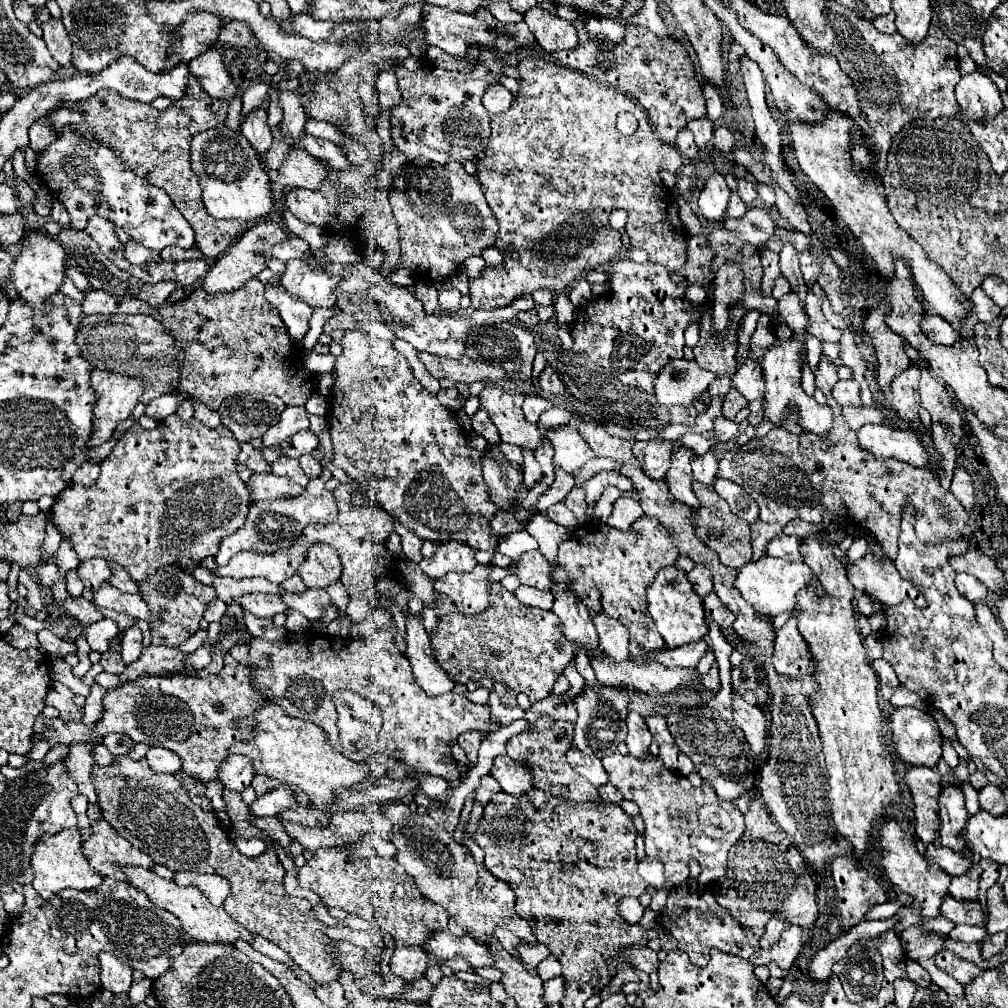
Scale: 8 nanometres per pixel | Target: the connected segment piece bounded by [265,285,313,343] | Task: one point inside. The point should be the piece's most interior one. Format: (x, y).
(295, 314)

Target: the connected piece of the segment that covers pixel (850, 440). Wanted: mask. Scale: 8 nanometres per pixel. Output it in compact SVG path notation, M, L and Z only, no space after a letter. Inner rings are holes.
M821 359L821 363L817 365L813 375L815 375L817 389L821 389L825 393L827 403L833 409L835 425L829 431L829 435L827 437L813 437L811 433L793 435L783 427L773 427L765 437L751 439L741 447L733 445L719 461L717 477L729 479L729 481L735 481L737 485L741 485L757 501L759 519L765 523L779 523L785 527L789 521L793 521L797 517L807 523L821 523L823 515L829 511L833 515L833 523L837 521L839 525L845 527L845 521L847 521L855 529L855 533L873 537L893 561L897 557L899 523L903 517L901 511L907 505L913 505L913 509L915 509L915 517L917 517L915 533L917 533L919 541L929 543L929 545L939 545L939 543L951 541L951 539L969 541L973 537L973 533L977 531L977 521L971 517L971 513L967 513L961 507L961 501L951 491L941 487L939 475L931 469L929 471L917 469L917 467L911 467L911 465L905 465L905 463L893 461L893 459L875 459L871 453L865 453L857 443L857 433L847 427L847 423L841 415L841 407L835 405L835 401L833 401L831 387L839 379L835 365L829 359Z

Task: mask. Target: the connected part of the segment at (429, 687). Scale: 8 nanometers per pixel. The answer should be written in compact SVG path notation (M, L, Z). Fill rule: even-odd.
M407 619L407 657L413 665L413 673L419 685L425 689L427 695L447 693L449 687L455 683L449 675L433 661L433 653L429 649L429 635L419 619Z

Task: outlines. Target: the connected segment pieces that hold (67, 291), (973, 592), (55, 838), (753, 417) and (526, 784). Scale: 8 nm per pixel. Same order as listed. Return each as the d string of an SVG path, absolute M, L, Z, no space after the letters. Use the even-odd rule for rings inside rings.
M65 277L65 281L63 281L63 285L61 285L61 293L67 295L69 299L73 299L73 301L79 303L79 305L81 305L81 301L83 301L83 291L79 291L79 289L71 283L71 279L67 279L67 277Z
M957 573L955 577L955 585L959 589L959 593L969 599L971 603L983 603L987 597L987 589L985 585L981 585L981 581L977 581L975 577L969 577L965 573Z
M77 795L73 799L73 807L78 816L78 827L75 829L65 829L57 835L41 835L41 839L35 845L33 851L33 869L35 869L35 879L33 879L33 889L43 897L51 899L57 895L61 889L77 889L77 891L93 891L101 885L103 877L89 865L87 857L81 851L81 835L77 829L90 827L87 816L88 800L85 795Z
M759 399L759 401L753 401L753 403L749 403L747 405L747 409L749 409L749 415L747 415L747 421L749 421L749 425L753 425L753 427L757 427L761 421L763 421L763 401Z
M499 755L493 761L491 775L499 781L501 789L513 797L525 797L533 787L533 771L523 759L517 761L509 755Z

